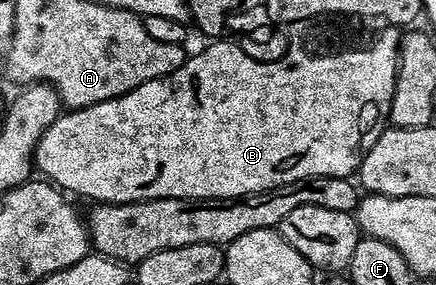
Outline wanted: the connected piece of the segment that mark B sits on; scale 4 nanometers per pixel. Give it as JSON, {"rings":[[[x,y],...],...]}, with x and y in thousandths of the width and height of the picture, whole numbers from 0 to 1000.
{"rings":[[[502,137],[477,172],[466,172],[459,186],[440,182],[429,211],[420,218],[415,235],[406,235],[406,249],[397,249],[376,270],[351,277],[342,291],[323,291],[323,305],[314,305],[305,319],[296,319],[275,340],[259,347],[241,347],[241,361],[213,361],[213,375],[195,375],[193,382],[165,382],[144,389],[128,407],[126,425],[94,474],[94,488],[80,505],[80,533],[76,540],[76,579],[83,596],[89,593],[101,625],[115,635],[119,649],[151,670],[156,681],[183,677],[190,691],[202,691],[209,712],[243,712],[250,719],[284,719],[287,712],[305,712],[307,705],[349,705],[351,698],[369,698],[372,691],[394,691],[397,698],[433,698],[436,705],[518,705],[532,691],[569,691],[576,677],[606,677],[619,663],[644,656],[654,642],[672,642],[681,628],[709,628],[711,621],[791,621],[803,625],[807,611],[821,596],[826,572],[837,558],[837,544],[856,516],[856,502],[865,502],[865,488],[878,470],[881,453],[890,449],[892,428],[892,361],[901,347],[901,305],[906,302],[906,263],[911,232],[897,214],[897,200],[869,200],[869,172],[860,172],[860,186],[805,186],[805,200],[759,200],[759,214],[713,214],[713,200],[702,200],[693,165],[677,165],[651,193],[642,214],[583,214],[562,175],[555,172],[555,154],[541,151],[530,137]]]}

